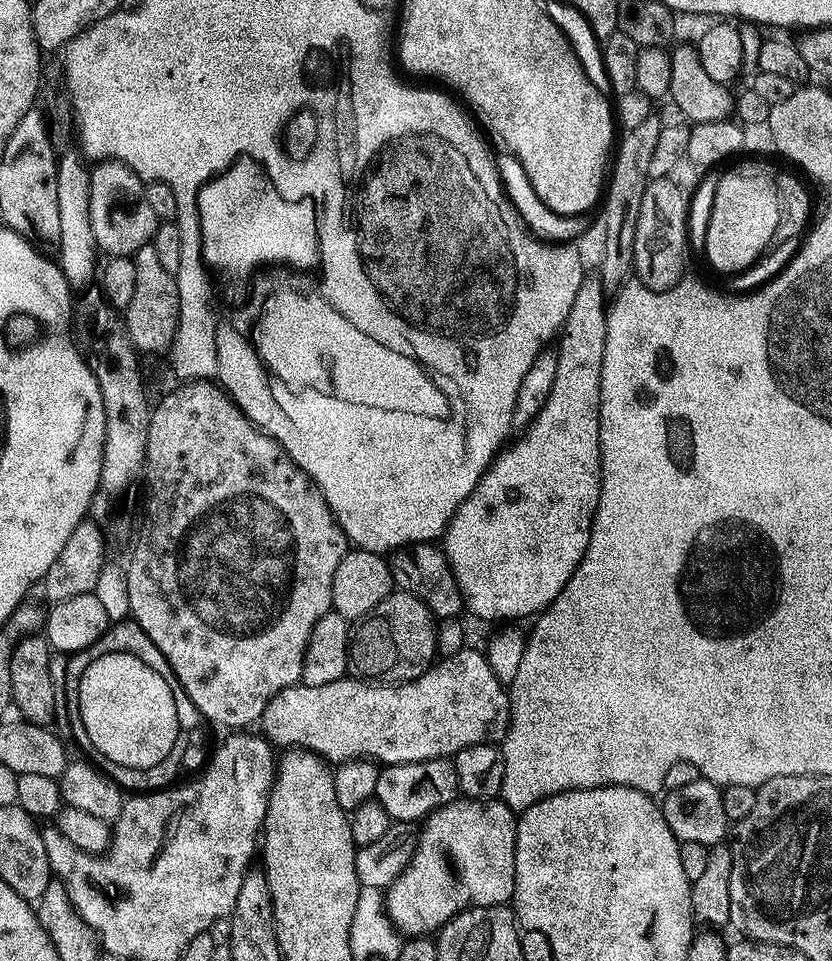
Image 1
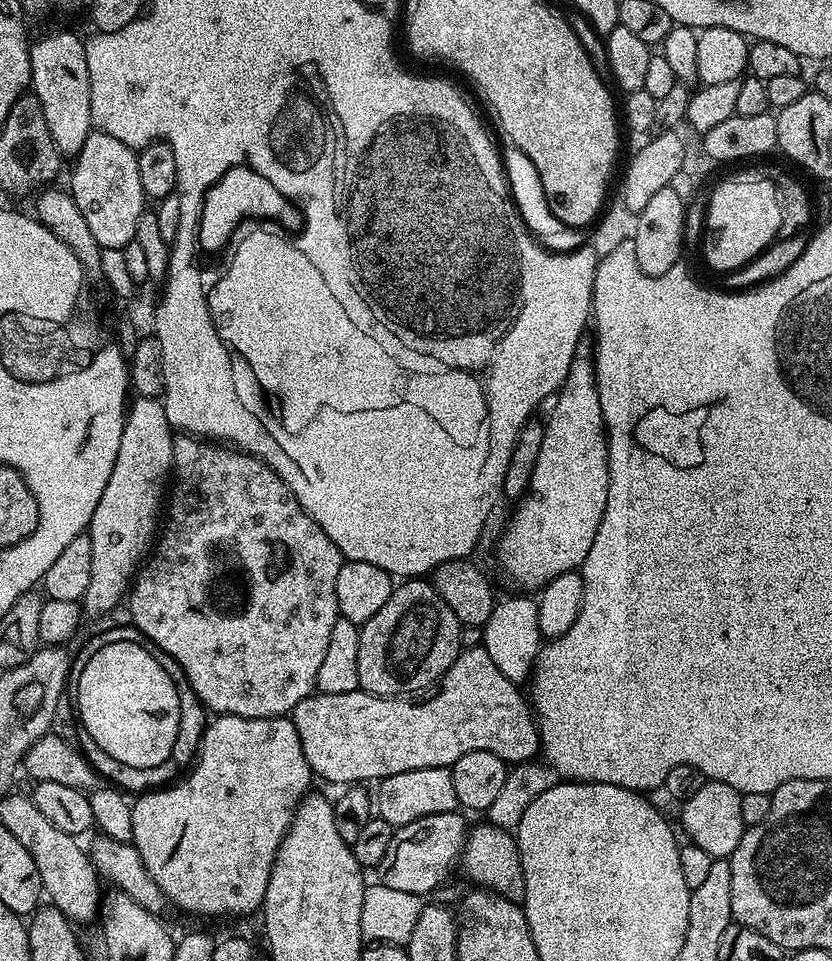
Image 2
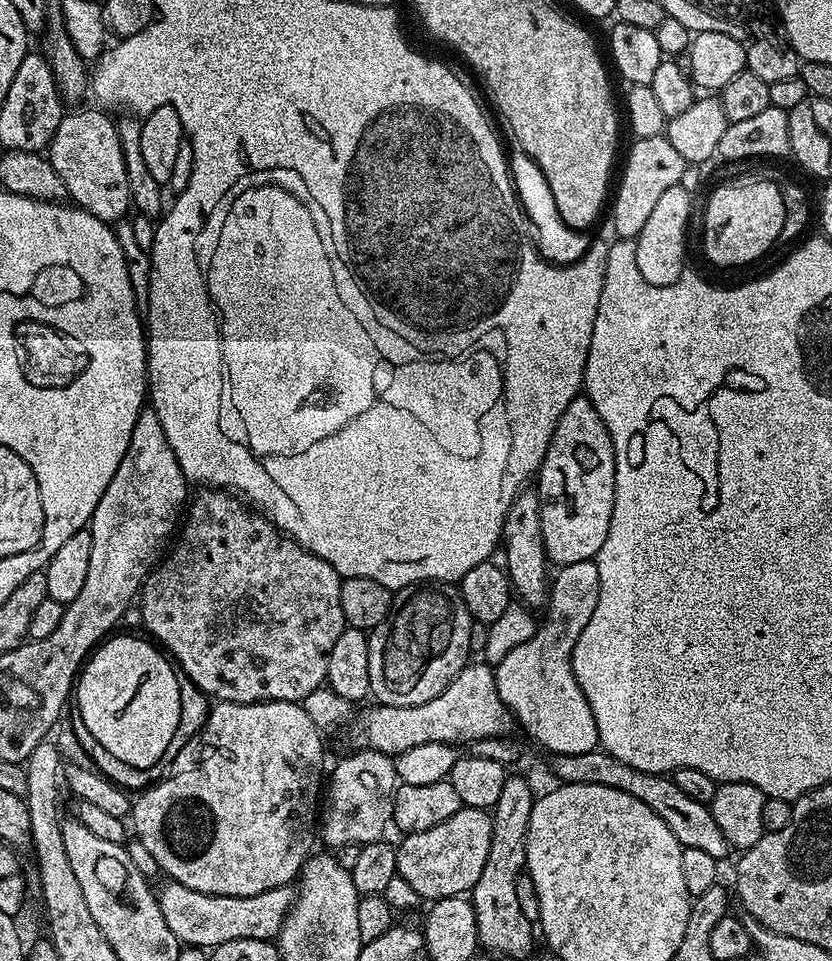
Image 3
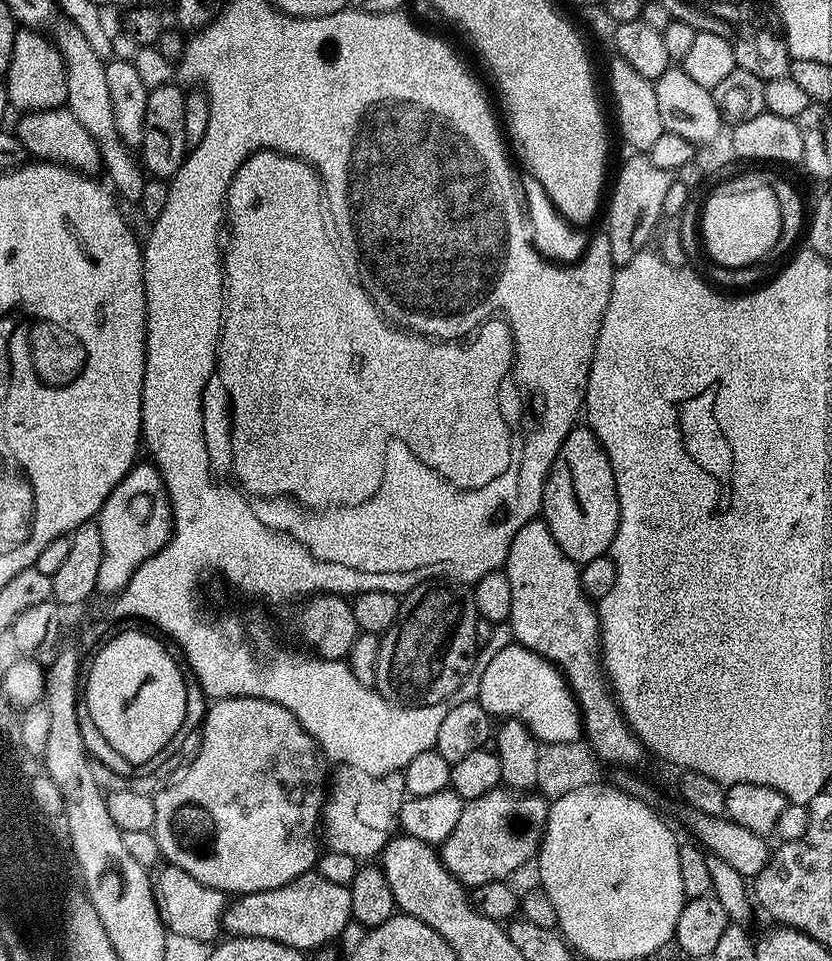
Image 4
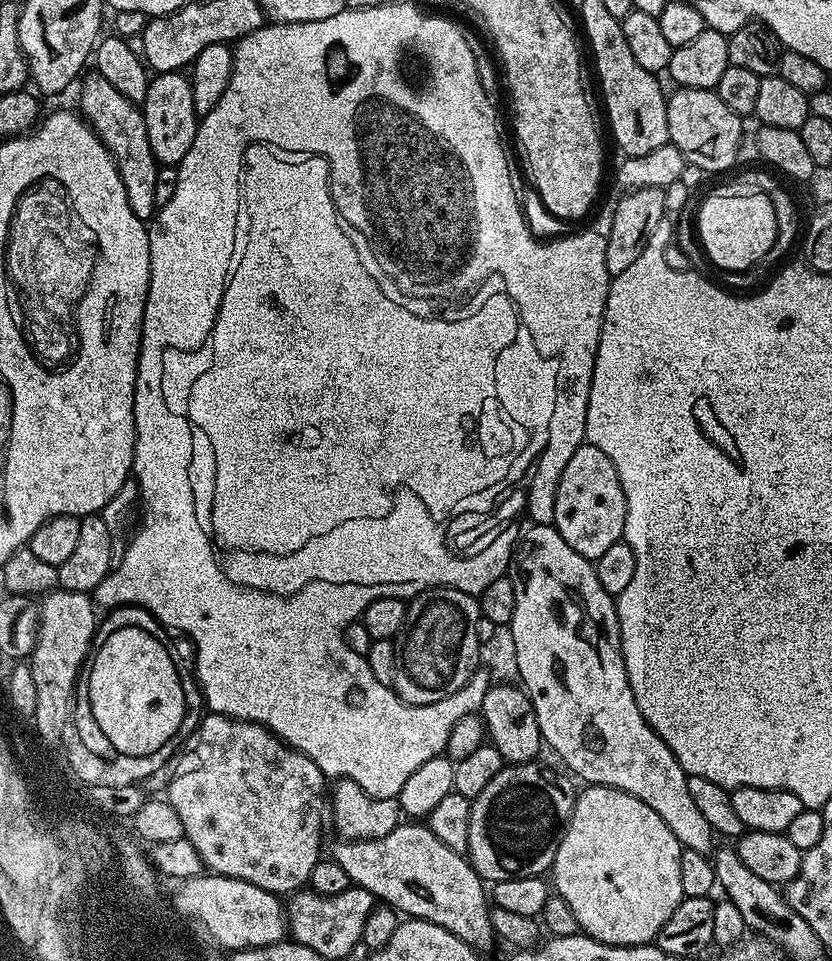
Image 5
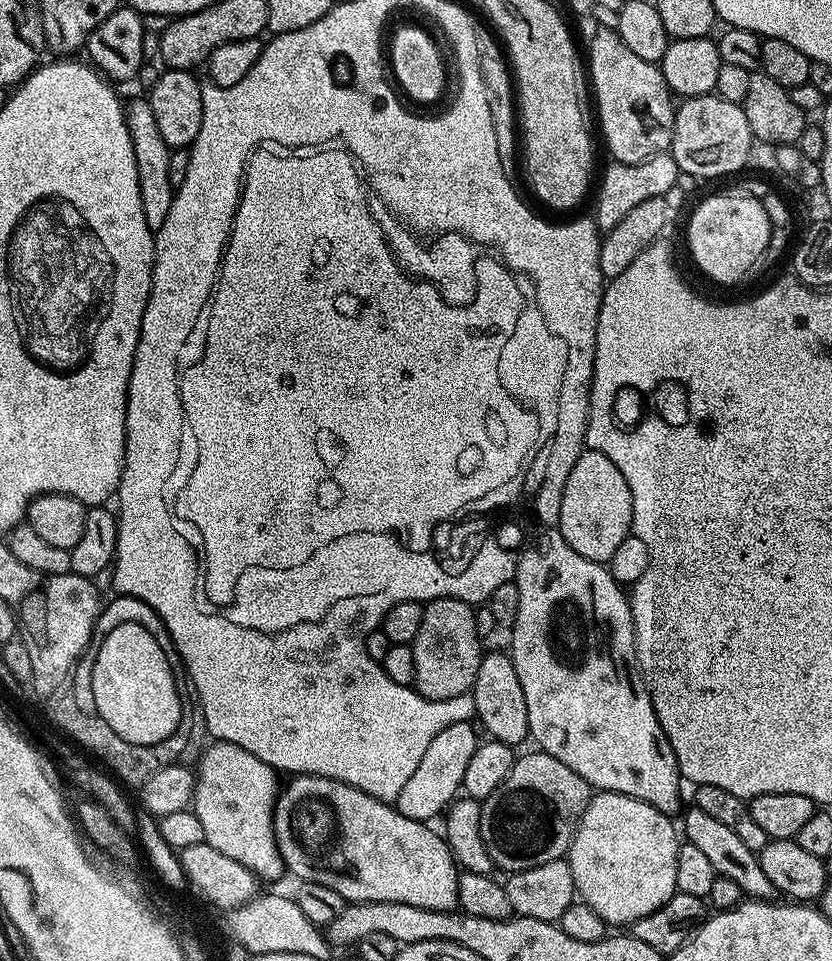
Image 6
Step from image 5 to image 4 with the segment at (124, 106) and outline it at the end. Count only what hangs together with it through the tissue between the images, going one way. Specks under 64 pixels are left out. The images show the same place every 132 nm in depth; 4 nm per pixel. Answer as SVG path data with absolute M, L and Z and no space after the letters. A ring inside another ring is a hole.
M60 18L56 24L54 35L56 49L64 59L66 70L66 94L68 95L67 108L82 122L86 134L94 138L100 151L100 162L103 171L108 171L107 183L114 189L115 195L121 201L132 200L138 202L142 198L142 188L146 179L145 169L141 161L136 160L133 153L124 145L122 138L118 138L118 130L114 126L114 106L110 106L110 89L106 83L105 60L98 58L97 52L90 47L90 42L67 18Z

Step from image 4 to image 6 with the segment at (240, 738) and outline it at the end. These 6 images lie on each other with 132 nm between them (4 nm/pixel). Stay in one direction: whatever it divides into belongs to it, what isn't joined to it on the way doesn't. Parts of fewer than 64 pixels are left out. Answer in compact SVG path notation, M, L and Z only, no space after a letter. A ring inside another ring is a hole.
M217 740L209 745L200 760L200 769L196 768L194 772L195 792L190 805L191 811L196 813L198 822L202 822L204 843L226 854L226 858L242 862L242 866L246 866L246 870L253 872L261 881L278 879L286 872L282 854L276 849L276 835L272 825L276 797L282 791L281 777L276 769L262 762L262 758L254 758L250 750L242 750L242 746L234 746L225 740Z

